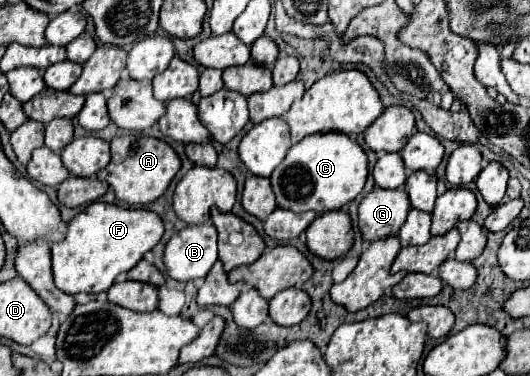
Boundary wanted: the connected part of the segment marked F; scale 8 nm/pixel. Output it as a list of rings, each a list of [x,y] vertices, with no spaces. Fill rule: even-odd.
[[[97,200],[67,224],[65,240],[51,246],[55,286],[65,294],[99,294],[109,290],[119,274],[131,270],[143,254],[159,244],[163,232],[163,220],[151,210],[123,208]]]

